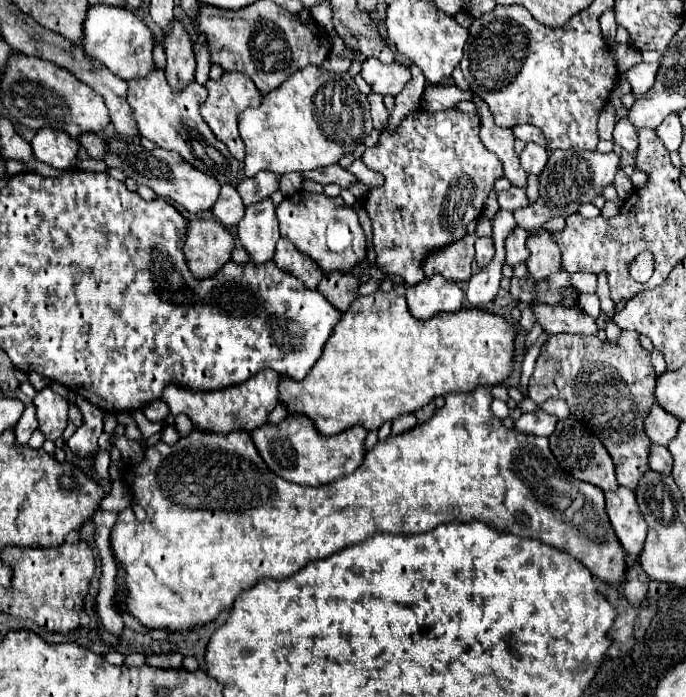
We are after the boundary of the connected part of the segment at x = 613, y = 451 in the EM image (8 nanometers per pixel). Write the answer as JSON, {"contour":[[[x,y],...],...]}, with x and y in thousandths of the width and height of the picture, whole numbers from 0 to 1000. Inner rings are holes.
{"contour":[[[905,476],[905,485],[888,494],[879,494],[870,482],[841,482],[841,479],[815,478],[803,481],[789,499],[783,514],[780,534],[771,545],[771,571],[783,580],[792,580],[800,571],[818,571],[829,580],[829,588],[838,600],[847,600],[867,626],[879,634],[888,654],[897,663],[899,692],[917,703],[926,703],[937,680],[946,674],[943,654],[949,646],[949,631],[940,623],[937,605],[955,580],[955,528],[949,522],[949,508],[943,508],[931,494],[929,476]]]}

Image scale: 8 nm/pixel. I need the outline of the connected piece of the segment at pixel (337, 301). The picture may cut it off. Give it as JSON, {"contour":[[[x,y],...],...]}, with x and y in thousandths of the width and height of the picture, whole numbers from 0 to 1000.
{"contour":[[[474,393],[468,407],[465,407],[465,419],[494,445],[509,445],[515,428],[523,425],[523,410],[526,410],[526,402],[515,393]]]}

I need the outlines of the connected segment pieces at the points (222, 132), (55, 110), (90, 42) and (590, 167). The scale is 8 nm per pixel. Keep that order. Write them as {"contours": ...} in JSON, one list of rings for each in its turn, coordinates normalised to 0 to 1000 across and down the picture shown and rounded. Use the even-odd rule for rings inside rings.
{"contours":[[[[334,103],[334,106],[325,106],[319,115],[305,115],[302,118],[302,129],[305,129],[305,138],[302,138],[302,146],[293,152],[293,166],[296,172],[305,178],[305,184],[310,187],[310,192],[331,207],[334,218],[348,230],[354,232],[357,227],[357,212],[354,212],[354,201],[348,195],[348,187],[345,187],[345,166],[357,158],[357,155],[375,155],[380,149],[380,132],[375,129],[375,123],[369,123],[369,115],[357,106],[343,106],[343,103]]],[[[22,75],[10,89],[10,109],[4,109],[1,118],[1,143],[13,164],[31,178],[48,187],[60,187],[66,181],[92,187],[103,198],[127,189],[147,189],[162,175],[159,158],[138,129],[101,106],[101,100],[86,100],[86,95],[77,95],[74,89],[42,83],[31,75]]],[[[130,9],[124,26],[121,72],[133,83],[150,89],[168,109],[179,115],[214,109],[220,100],[226,100],[223,69],[226,69],[223,46],[194,17],[173,14],[171,9]]],[[[806,215],[794,244],[786,253],[786,287],[777,296],[759,298],[751,307],[754,321],[762,330],[780,330],[792,324],[806,310],[827,313],[829,307],[838,307],[841,298],[853,290],[862,290],[867,281],[879,275],[888,264],[894,264],[897,247],[902,241],[902,224],[897,218],[859,218],[859,215]]]]}

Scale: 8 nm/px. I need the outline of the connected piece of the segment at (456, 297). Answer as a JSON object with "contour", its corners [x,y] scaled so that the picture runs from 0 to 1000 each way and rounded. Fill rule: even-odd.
{"contour":[[[643,393],[620,396],[611,407],[590,416],[590,428],[593,428],[593,439],[596,439],[599,451],[611,459],[622,459],[622,456],[628,456],[640,448],[669,448],[675,442],[672,413],[663,405],[655,405],[652,399],[643,399]]]}

